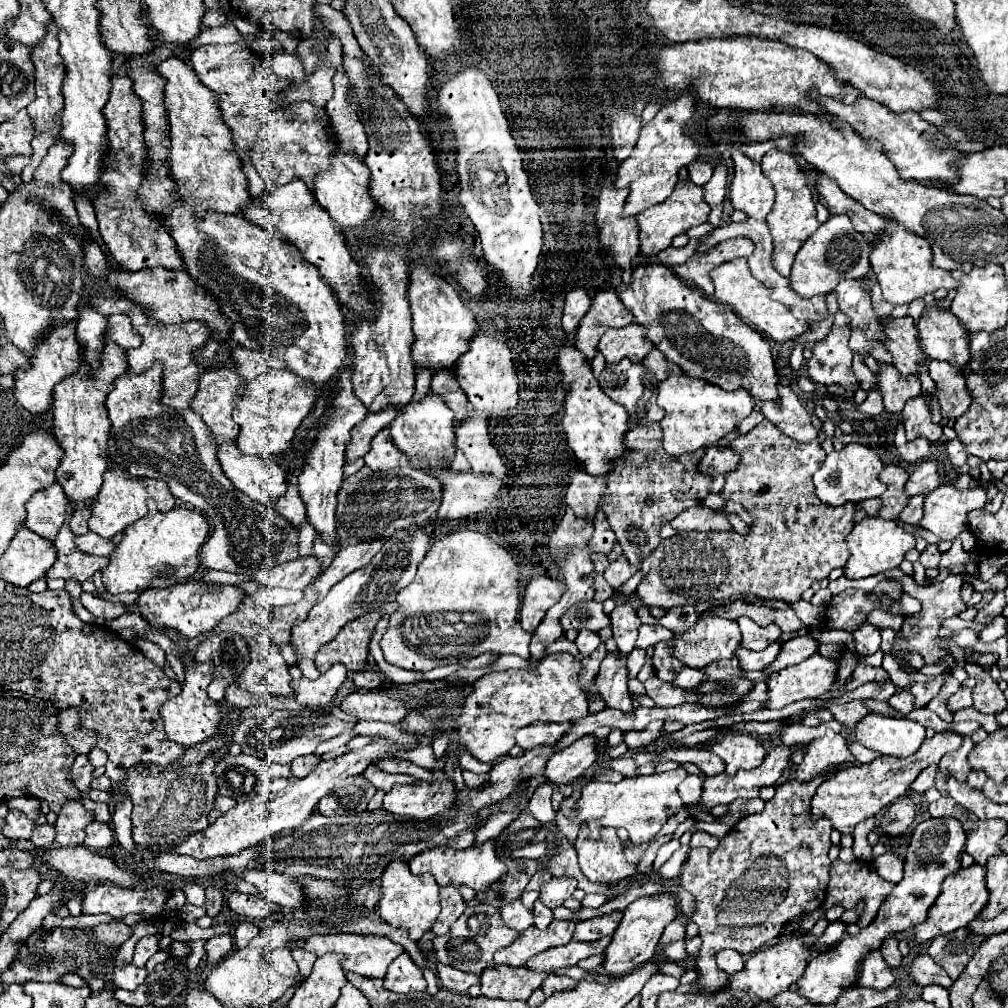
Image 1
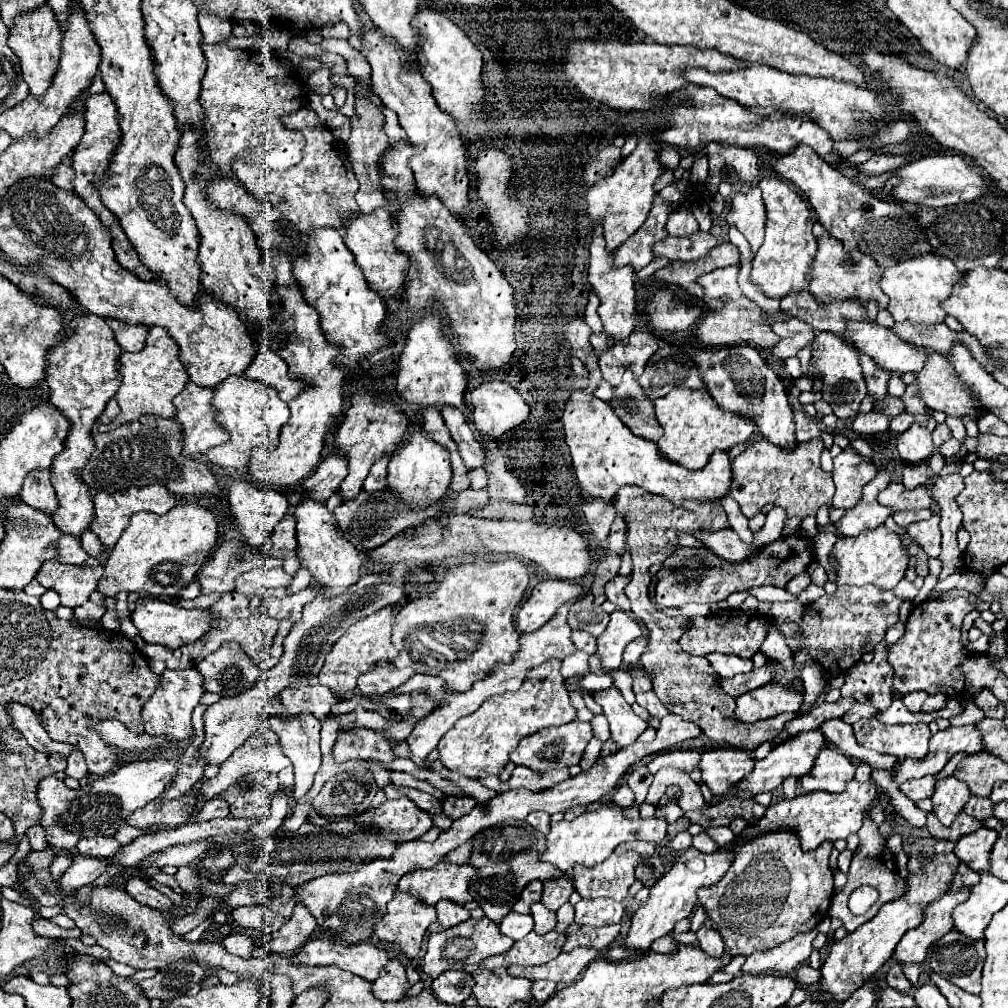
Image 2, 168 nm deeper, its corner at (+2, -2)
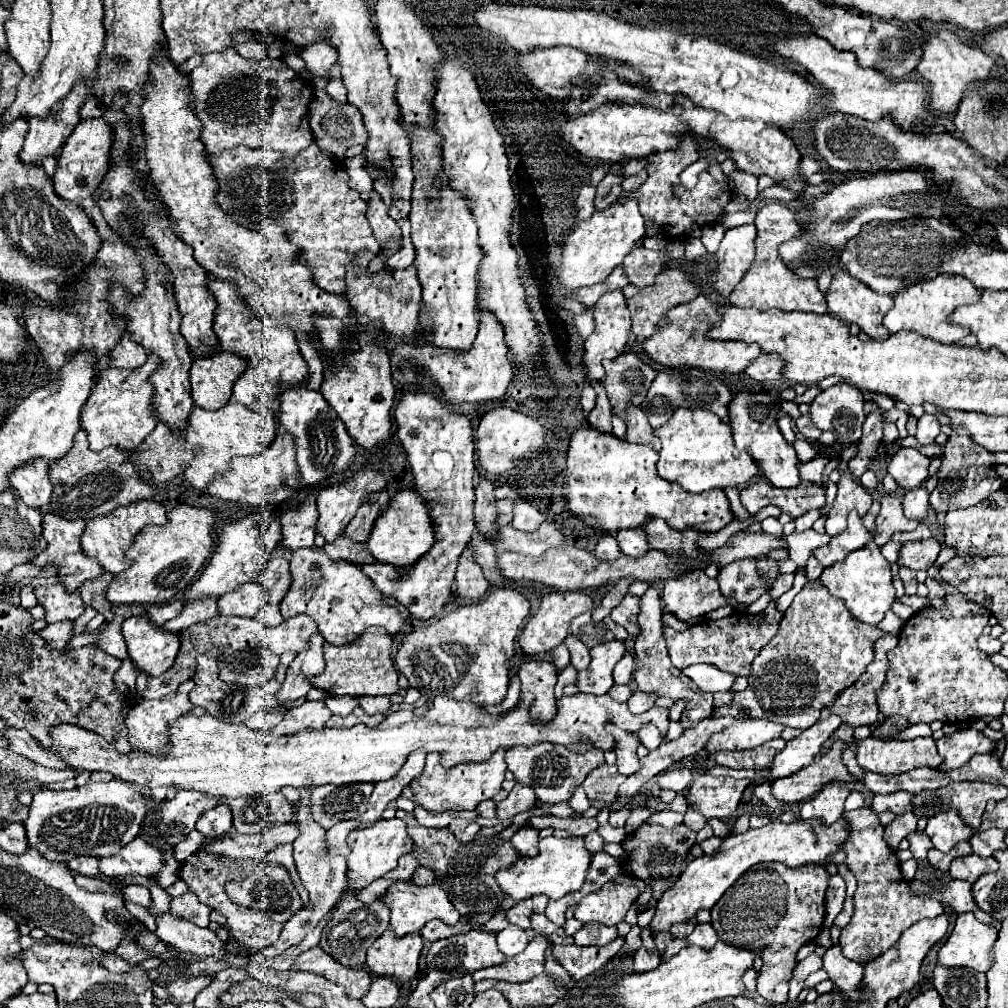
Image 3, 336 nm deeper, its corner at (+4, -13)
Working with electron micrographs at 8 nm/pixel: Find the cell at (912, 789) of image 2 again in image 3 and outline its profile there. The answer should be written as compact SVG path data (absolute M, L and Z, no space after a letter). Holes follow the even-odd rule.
M895 791L895 793L887 793L887 795L875 795L871 809L881 813L881 811L893 811L895 815L913 811L913 795L907 791Z

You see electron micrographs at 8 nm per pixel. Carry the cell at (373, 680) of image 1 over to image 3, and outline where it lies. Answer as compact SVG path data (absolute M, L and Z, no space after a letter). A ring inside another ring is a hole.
M359 697L361 707L367 715L375 715L375 713L387 713L391 707L389 697Z

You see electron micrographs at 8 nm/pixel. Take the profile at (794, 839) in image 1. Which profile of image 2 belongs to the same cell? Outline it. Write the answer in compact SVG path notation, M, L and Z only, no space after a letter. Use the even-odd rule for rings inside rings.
M767 832L759 834L747 844L735 848L735 860L723 880L711 888L699 888L699 902L705 906L707 916L719 926L725 953L749 956L755 951L767 951L797 934L813 930L825 916L833 898L833 872L829 868L829 854L833 842L823 842L813 852L803 852L793 832Z

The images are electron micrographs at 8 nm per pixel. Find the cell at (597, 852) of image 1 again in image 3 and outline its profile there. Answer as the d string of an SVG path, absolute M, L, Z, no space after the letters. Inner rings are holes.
M605 883L599 891L589 893L579 901L575 907L575 919L581 923L599 921L605 925L617 925L625 919L633 899L639 895L635 885L621 885L621 883Z

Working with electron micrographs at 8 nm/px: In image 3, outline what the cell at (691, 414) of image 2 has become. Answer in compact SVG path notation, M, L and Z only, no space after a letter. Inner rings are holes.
M679 407L665 425L655 429L655 435L663 445L657 461L659 475L671 483L681 485L689 493L725 487L743 489L759 471L751 455L735 451L731 427L711 411Z

